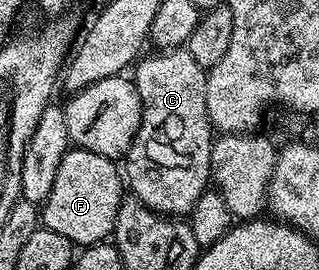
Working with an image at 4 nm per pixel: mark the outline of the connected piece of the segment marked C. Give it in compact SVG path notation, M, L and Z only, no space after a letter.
M186 47L159 50L154 54L156 56L144 55L133 68L135 89L143 103L143 113L141 126L125 157L127 163L125 180L134 199L149 205L157 212L183 218L191 213L197 198L201 198L201 194L208 191L209 181L213 176L211 170L213 129L205 110L207 72L197 62L197 58L193 58L193 54L187 52Z

